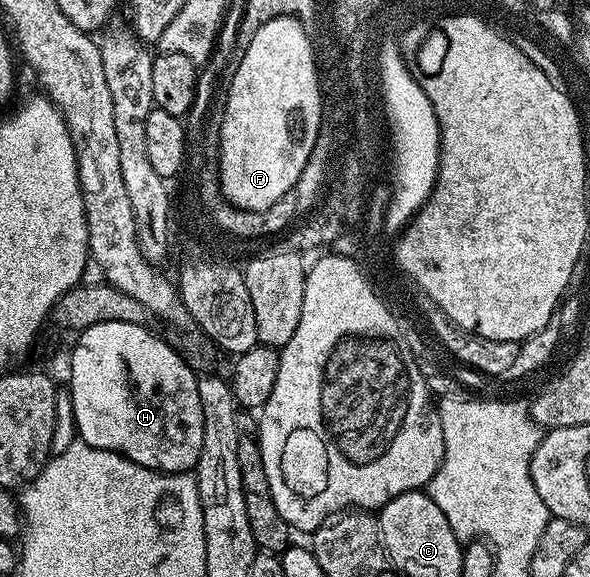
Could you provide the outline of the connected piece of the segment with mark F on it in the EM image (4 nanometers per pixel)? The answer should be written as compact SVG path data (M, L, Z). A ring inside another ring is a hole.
M282 16L275 17L263 24L256 31L254 38L251 39L250 46L239 63L238 70L230 81L229 93L226 95L226 109L223 115L220 145L220 192L224 194L224 200L228 204L242 211L266 211L272 205L284 197L290 196L294 191L293 184L297 180L302 180L303 174L308 170L308 156L311 155L312 148L319 135L322 117L322 93L321 93L321 74L318 72L317 55L315 52L314 38L310 30L306 27L300 17Z

